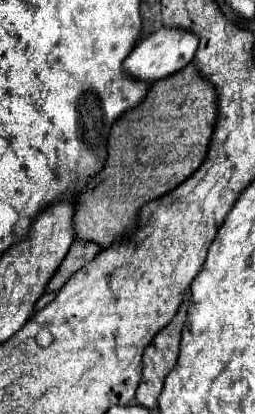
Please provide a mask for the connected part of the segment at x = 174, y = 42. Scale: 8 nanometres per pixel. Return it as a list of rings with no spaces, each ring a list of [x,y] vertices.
[[[159,28],[157,32],[153,32],[151,36],[147,36],[145,40],[141,40],[133,52],[127,56],[127,60],[123,62],[123,72],[135,80],[153,84],[157,80],[163,80],[167,76],[173,76],[175,72],[183,70],[191,60],[193,54],[197,50],[197,36],[193,32],[187,34],[187,30],[171,30],[171,28]]]

